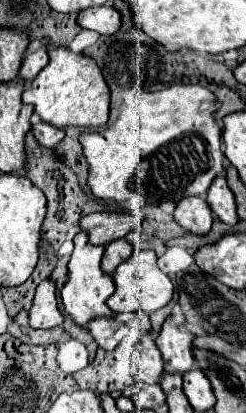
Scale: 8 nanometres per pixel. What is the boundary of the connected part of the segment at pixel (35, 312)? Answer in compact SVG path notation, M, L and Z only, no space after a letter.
M47 278L39 284L31 312L29 312L31 328L55 328L63 324L63 314L57 308L57 298L55 298L55 284Z

